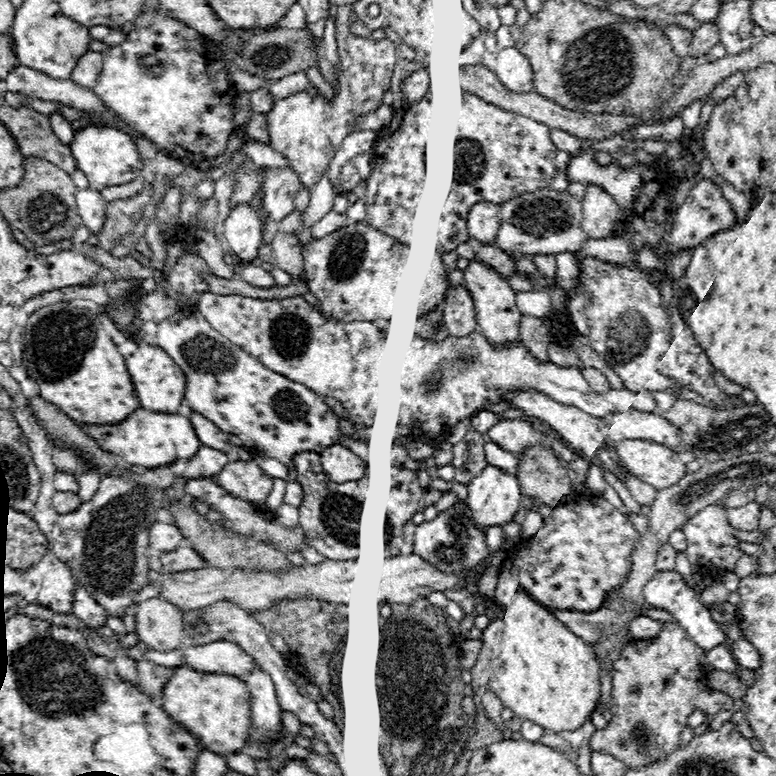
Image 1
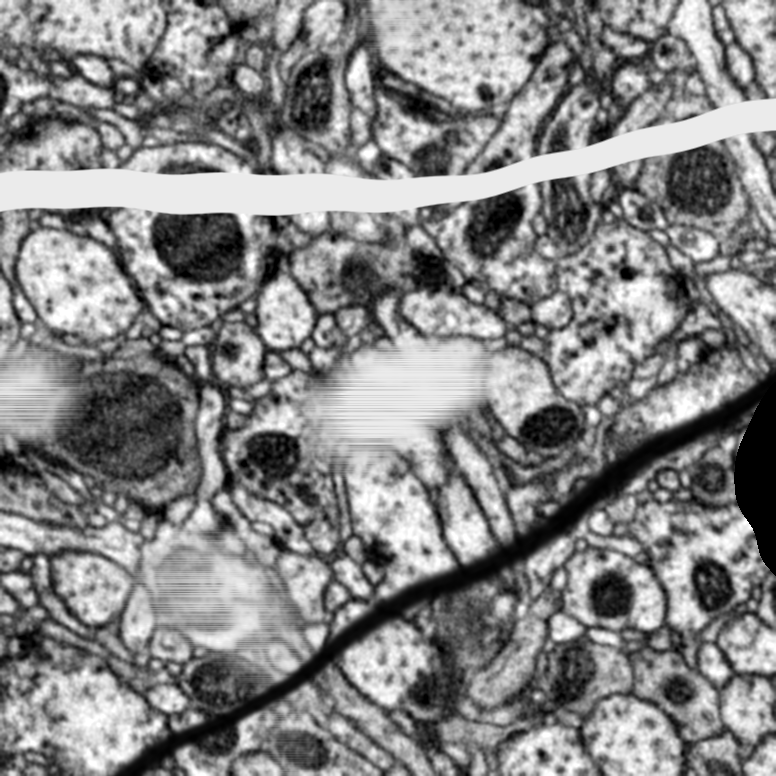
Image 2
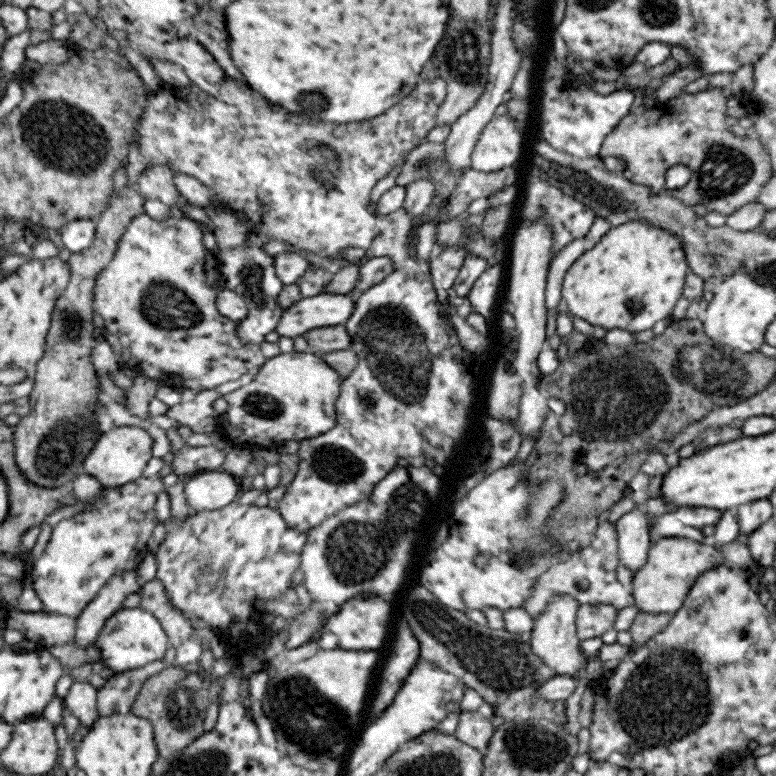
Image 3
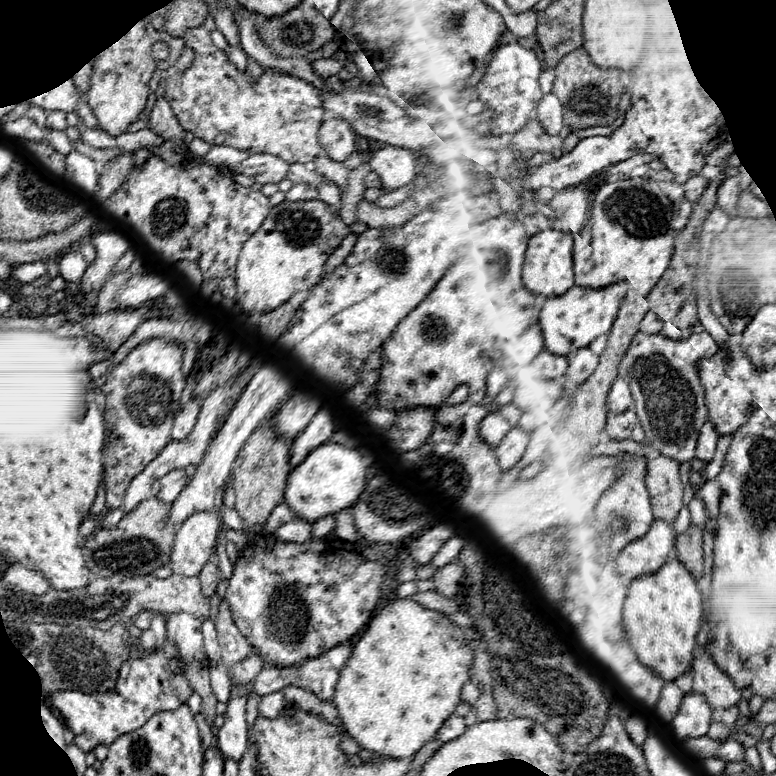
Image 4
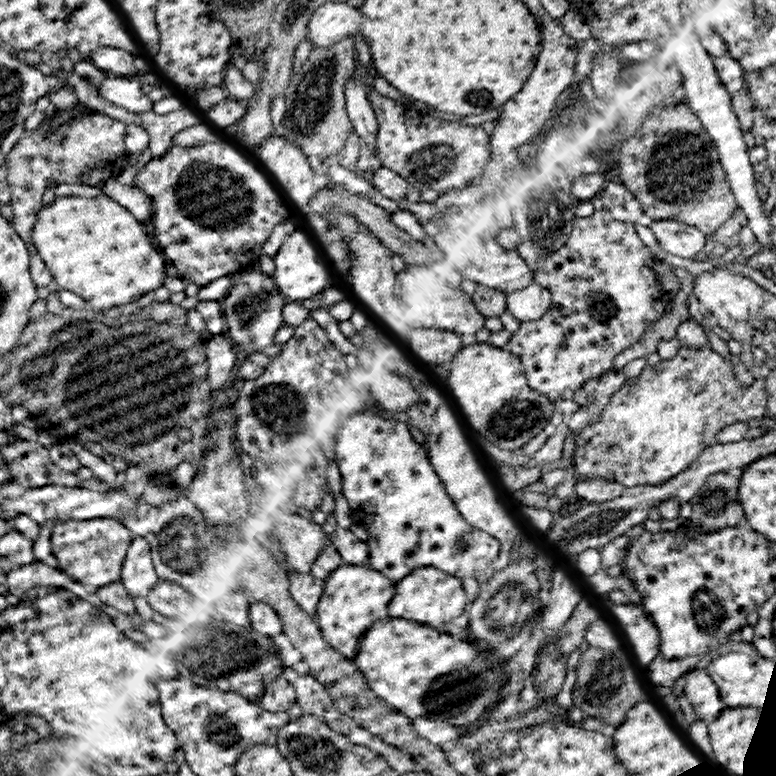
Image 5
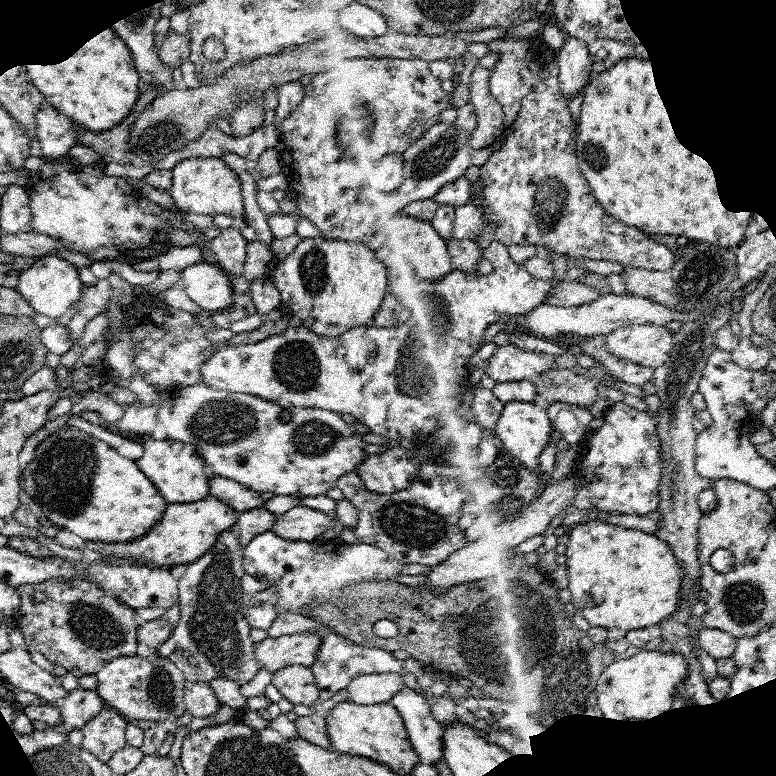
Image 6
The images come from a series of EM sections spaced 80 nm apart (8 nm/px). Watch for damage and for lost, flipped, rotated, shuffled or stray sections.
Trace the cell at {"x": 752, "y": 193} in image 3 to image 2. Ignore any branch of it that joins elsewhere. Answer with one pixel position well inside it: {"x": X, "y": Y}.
{"x": 68, "y": 153}

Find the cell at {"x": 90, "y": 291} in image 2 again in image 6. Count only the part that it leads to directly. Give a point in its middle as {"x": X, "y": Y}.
{"x": 621, "y": 579}

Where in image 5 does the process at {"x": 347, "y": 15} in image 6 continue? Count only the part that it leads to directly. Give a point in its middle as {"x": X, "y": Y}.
{"x": 677, "y": 239}

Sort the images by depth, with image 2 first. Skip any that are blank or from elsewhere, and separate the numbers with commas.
2, 5, 4, 1, 6, 3

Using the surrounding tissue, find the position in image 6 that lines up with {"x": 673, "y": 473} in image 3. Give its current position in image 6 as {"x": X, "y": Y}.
{"x": 457, "y": 715}

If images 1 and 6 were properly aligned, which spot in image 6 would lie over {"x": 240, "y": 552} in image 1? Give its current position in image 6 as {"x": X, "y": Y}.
{"x": 324, "y": 596}

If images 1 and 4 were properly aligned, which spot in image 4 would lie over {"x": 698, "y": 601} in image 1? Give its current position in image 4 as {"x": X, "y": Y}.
{"x": 223, "y": 698}

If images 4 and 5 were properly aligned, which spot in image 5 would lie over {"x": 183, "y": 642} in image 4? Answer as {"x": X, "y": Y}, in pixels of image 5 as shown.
{"x": 210, "y": 105}

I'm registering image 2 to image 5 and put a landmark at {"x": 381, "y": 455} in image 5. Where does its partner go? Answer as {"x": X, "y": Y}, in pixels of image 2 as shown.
{"x": 390, "y": 492}

